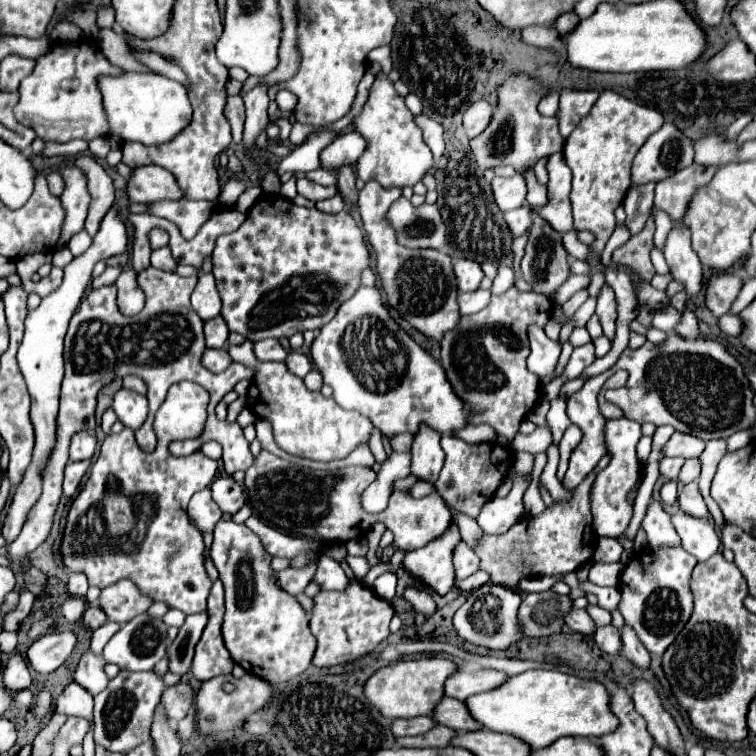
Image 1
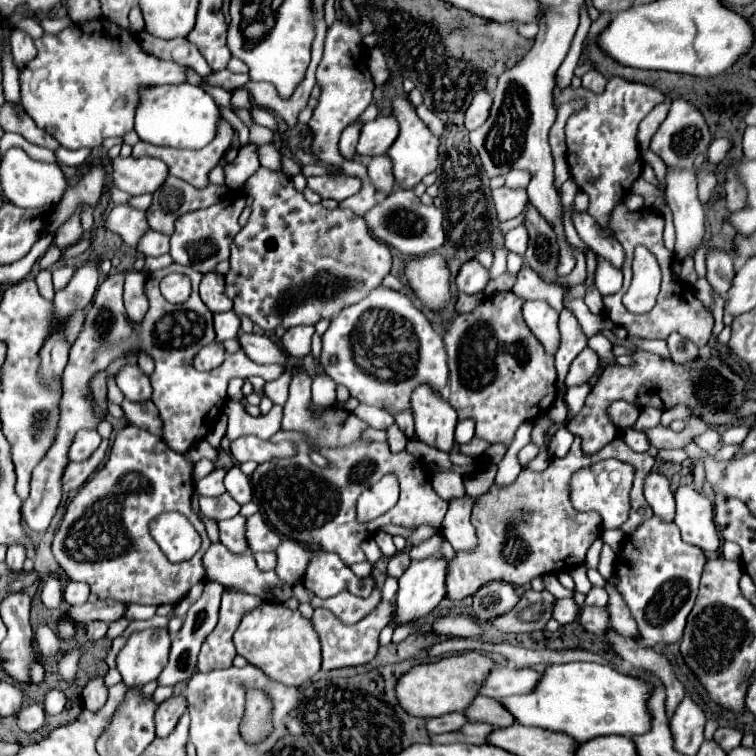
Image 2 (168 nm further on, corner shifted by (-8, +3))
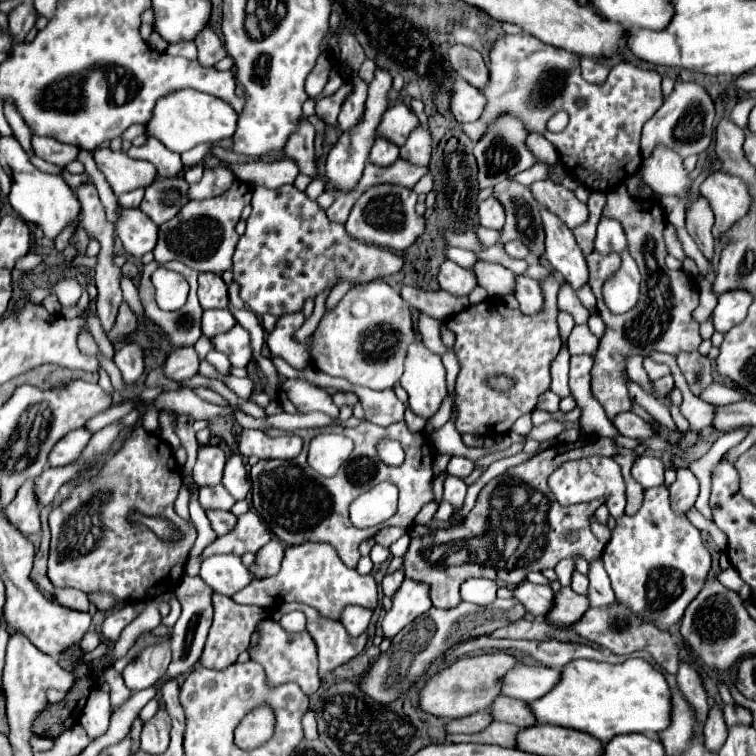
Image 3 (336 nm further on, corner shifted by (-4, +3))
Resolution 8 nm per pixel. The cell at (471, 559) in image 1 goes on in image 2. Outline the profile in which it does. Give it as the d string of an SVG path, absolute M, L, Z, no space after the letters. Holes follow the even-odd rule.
M468 494L450 500L450 508L442 522L442 534L454 546L454 550L472 552L476 548L478 538L470 522L470 512L472 512L472 498Z

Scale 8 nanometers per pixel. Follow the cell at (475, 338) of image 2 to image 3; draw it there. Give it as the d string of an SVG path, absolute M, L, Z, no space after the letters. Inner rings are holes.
M546 278L540 286L544 294L544 314L524 316L520 310L508 308L500 298L486 298L446 322L456 334L454 354L460 362L456 378L456 428L460 434L468 432L482 438L506 434L520 416L536 408L540 394L550 388L550 362L562 346L557 323L560 285L556 278ZM498 374L512 378L510 390L494 390L488 386L488 378Z

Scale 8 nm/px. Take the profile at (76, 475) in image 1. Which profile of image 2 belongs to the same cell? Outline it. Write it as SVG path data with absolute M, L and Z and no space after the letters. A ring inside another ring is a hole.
M102 440L98 450L88 460L68 462L68 466L64 468L64 474L62 474L62 492L68 494L72 490L78 490L88 480L88 476L100 466L100 462L106 456L106 450L108 450L108 440Z

